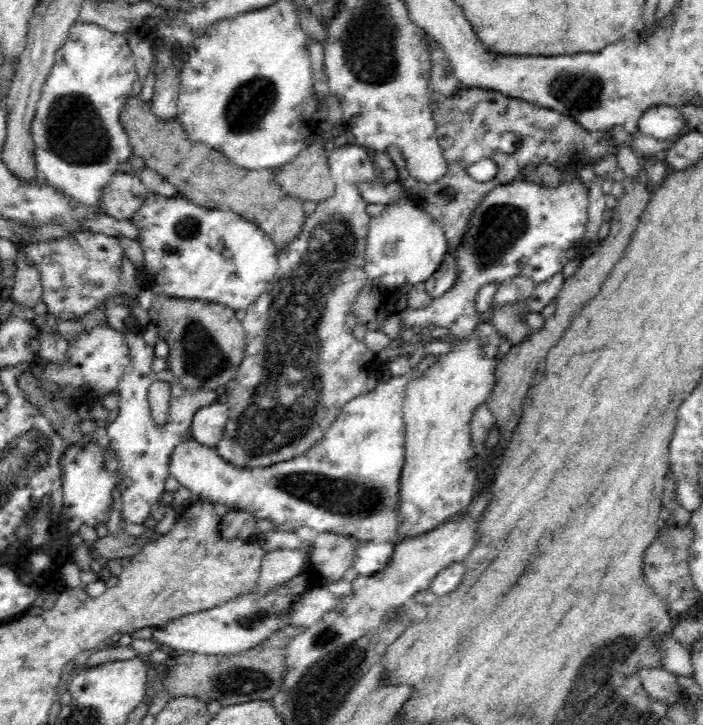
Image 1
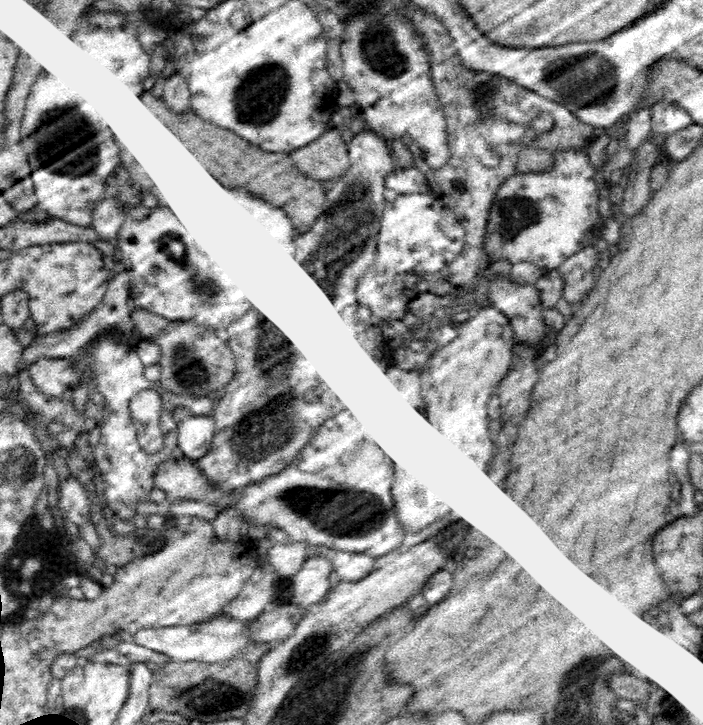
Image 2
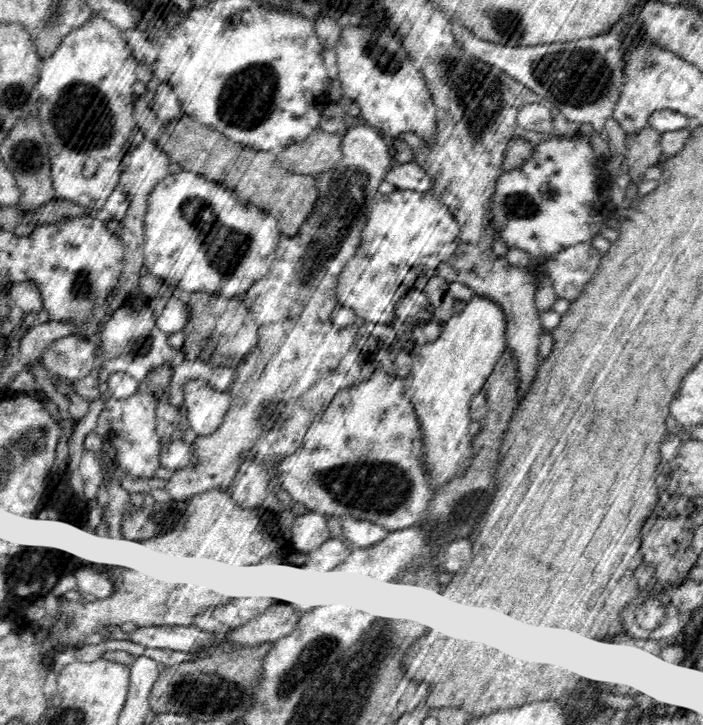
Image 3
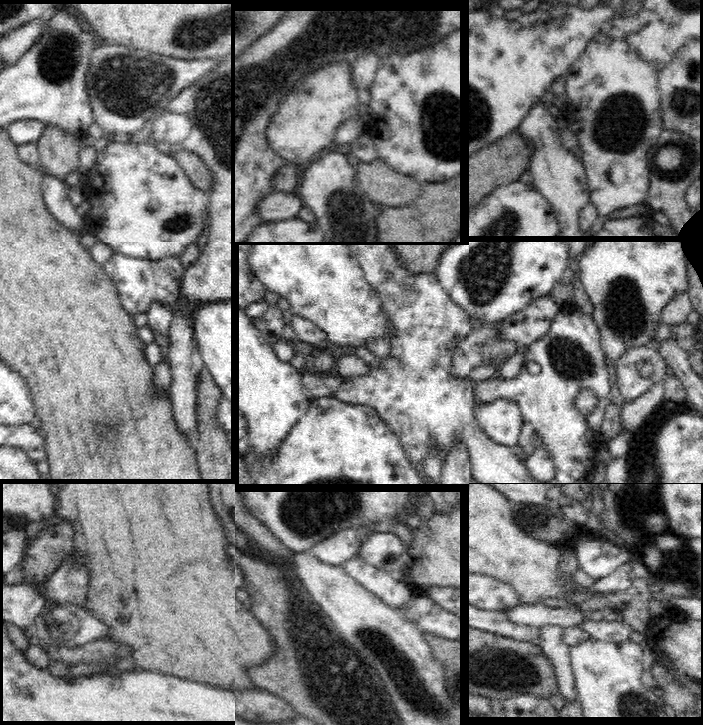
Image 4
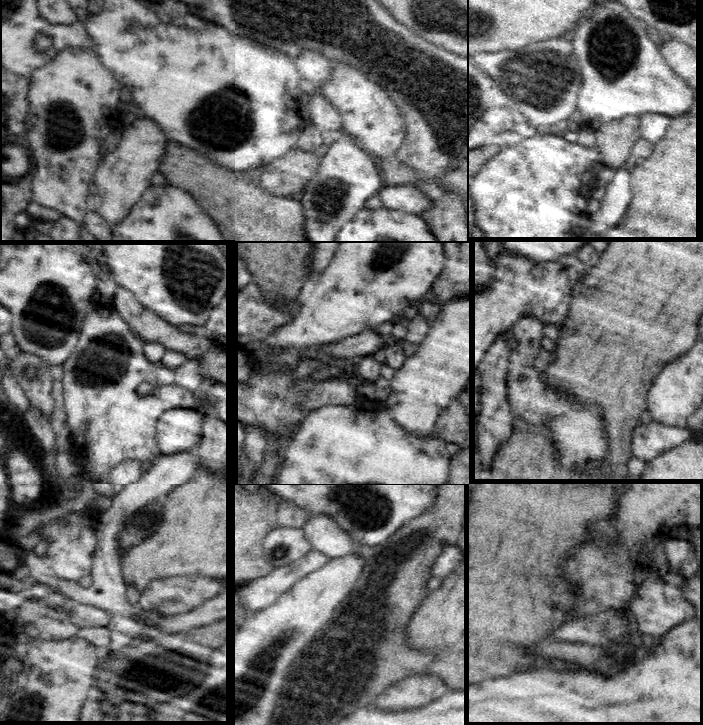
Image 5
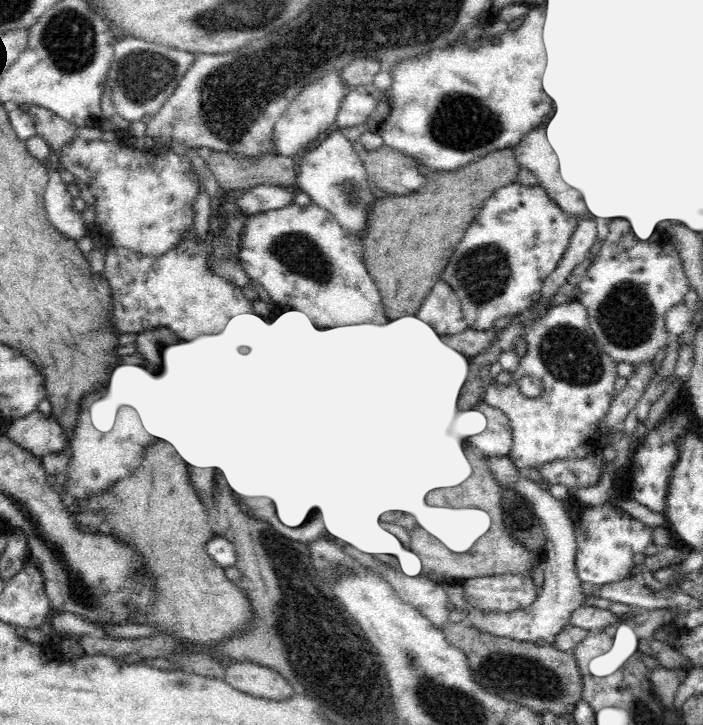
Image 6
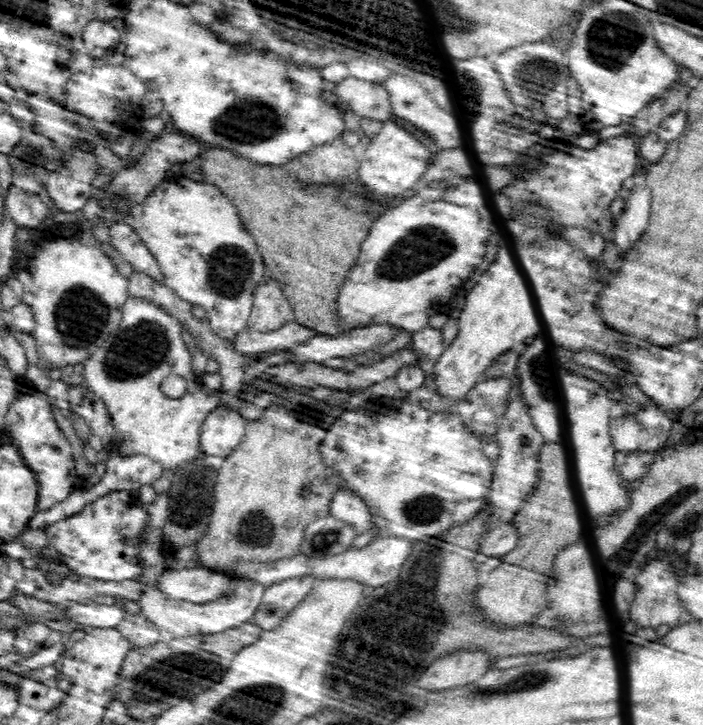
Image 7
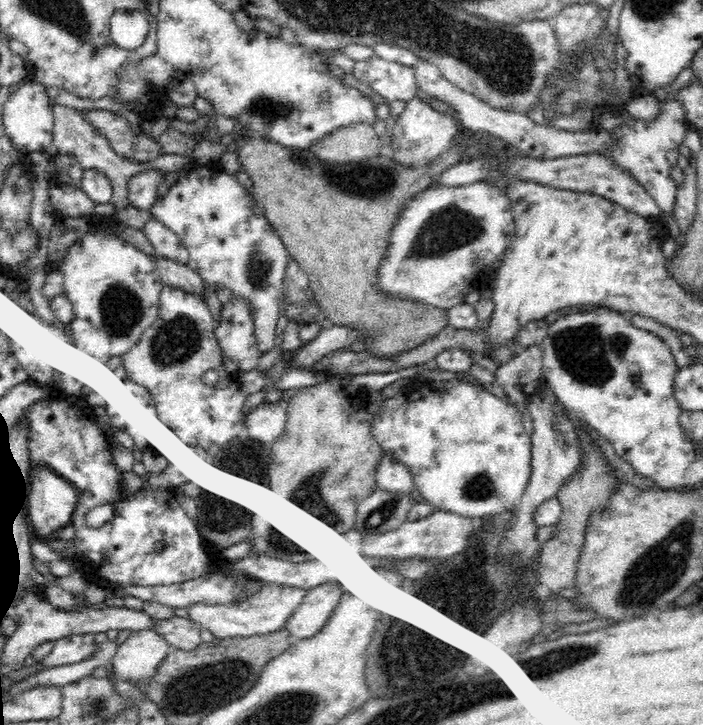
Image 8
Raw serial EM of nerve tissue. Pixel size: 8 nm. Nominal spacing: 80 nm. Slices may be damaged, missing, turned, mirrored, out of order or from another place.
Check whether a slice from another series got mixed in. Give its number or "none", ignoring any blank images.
none

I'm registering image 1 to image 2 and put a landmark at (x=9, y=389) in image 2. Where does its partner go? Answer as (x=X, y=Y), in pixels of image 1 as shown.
(x=22, y=376)

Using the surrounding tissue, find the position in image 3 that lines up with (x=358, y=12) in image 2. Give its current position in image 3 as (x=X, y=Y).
(x=351, y=7)

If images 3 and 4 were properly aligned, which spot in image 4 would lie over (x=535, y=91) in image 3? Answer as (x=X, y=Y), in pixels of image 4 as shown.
(x=166, y=104)

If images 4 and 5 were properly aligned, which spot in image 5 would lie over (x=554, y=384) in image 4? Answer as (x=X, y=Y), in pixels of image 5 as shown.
(x=119, y=388)

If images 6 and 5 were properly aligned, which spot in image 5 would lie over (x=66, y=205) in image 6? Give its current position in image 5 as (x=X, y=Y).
(x=610, y=205)

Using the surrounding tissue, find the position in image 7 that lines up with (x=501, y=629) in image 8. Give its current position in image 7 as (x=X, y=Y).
(x=449, y=652)

